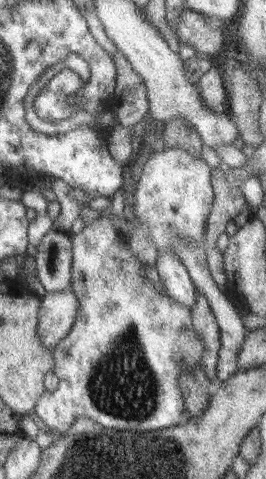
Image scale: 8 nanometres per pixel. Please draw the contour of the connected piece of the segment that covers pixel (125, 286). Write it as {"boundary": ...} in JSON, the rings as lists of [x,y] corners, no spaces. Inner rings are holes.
{"boundary":[[[106,216],[98,218],[96,222],[87,224],[86,228],[71,238],[71,290],[78,299],[78,312],[74,319],[74,324],[70,332],[52,349],[52,359],[54,359],[53,372],[58,377],[58,386],[55,391],[45,391],[45,393],[37,400],[33,417],[41,426],[49,430],[57,430],[61,434],[66,434],[73,422],[79,418],[89,418],[97,422],[104,428],[122,428],[122,430],[154,430],[168,427],[176,427],[182,422],[182,412],[184,412],[185,404],[183,392],[179,385],[180,361],[187,362],[194,367],[199,367],[200,357],[202,357],[202,348],[205,348],[202,340],[199,339],[197,332],[194,330],[192,322],[191,310],[170,298],[166,293],[158,292],[156,286],[152,286],[152,282],[145,275],[144,268],[138,262],[138,258],[130,252],[128,246],[122,246],[118,240],[118,232],[114,228],[114,224],[110,218]]]}

